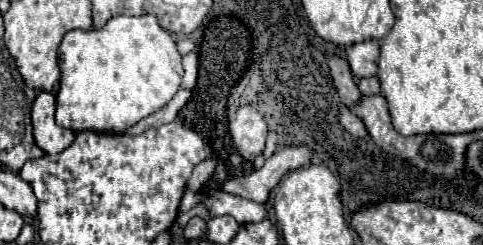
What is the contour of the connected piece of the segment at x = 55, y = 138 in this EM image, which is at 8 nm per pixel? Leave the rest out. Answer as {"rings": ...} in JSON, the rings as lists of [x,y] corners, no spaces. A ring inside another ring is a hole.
{"rings":[[[39,92],[31,112],[33,136],[37,146],[47,154],[63,152],[73,140],[75,132],[57,126],[55,122],[55,96],[51,92]]]}

